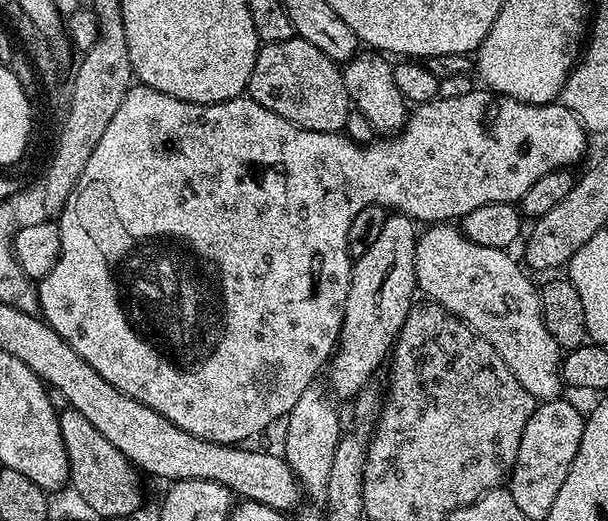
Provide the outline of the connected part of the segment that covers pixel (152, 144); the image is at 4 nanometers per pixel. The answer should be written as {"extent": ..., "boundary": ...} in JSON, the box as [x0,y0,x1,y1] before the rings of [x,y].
{"extent":[37,85,587,445],"boundary":[[[134,85],[130,87],[127,97],[123,97],[123,105],[119,105],[115,117],[111,117],[111,125],[107,125],[107,130],[103,132],[103,138],[99,140],[99,145],[95,145],[95,153],[91,153],[91,158],[87,160],[83,173],[78,177],[73,195],[67,197],[65,207],[59,213],[57,228],[61,238],[61,252],[51,269],[51,273],[47,273],[37,283],[39,311],[49,327],[55,329],[55,333],[59,333],[63,337],[63,341],[67,341],[67,345],[71,345],[71,349],[75,349],[75,353],[79,353],[79,357],[83,357],[83,361],[87,361],[87,365],[91,365],[91,369],[95,369],[95,373],[99,373],[99,377],[103,377],[103,381],[111,381],[111,385],[115,385],[115,389],[135,397],[143,405],[155,409],[160,415],[167,417],[167,421],[179,425],[179,429],[183,429],[195,437],[206,439],[212,443],[241,445],[249,441],[245,439],[259,434],[264,427],[271,426],[276,419],[284,420],[290,409],[295,405],[295,401],[299,401],[299,397],[303,397],[303,389],[314,386],[316,379],[313,378],[324,367],[326,370],[327,364],[335,354],[337,339],[341,335],[341,326],[345,316],[345,302],[349,292],[349,271],[345,269],[343,271],[333,271],[333,263],[346,262],[345,264],[348,264],[350,262],[351,256],[347,249],[347,229],[351,229],[351,221],[355,221],[355,213],[359,213],[359,209],[367,209],[367,205],[379,205],[390,212],[411,217],[418,224],[436,225],[460,220],[467,213],[471,213],[471,209],[479,209],[479,205],[517,203],[523,197],[523,193],[527,193],[527,189],[531,189],[531,185],[535,185],[535,181],[539,181],[539,177],[543,177],[552,171],[572,168],[574,166],[572,163],[579,162],[585,155],[585,138],[587,138],[585,127],[575,117],[575,113],[571,113],[571,109],[565,107],[564,103],[554,101],[543,105],[531,105],[523,101],[515,101],[506,95],[498,95],[497,92],[488,89],[474,89],[471,93],[465,94],[464,97],[436,98],[431,100],[430,103],[414,106],[408,112],[405,126],[392,137],[381,137],[372,143],[356,143],[355,140],[350,139],[344,133],[308,131],[302,127],[297,127],[291,121],[279,117],[279,113],[268,111],[266,107],[259,105],[254,99],[248,97],[228,99],[222,103],[188,103],[179,97],[159,93],[159,89]]]}

